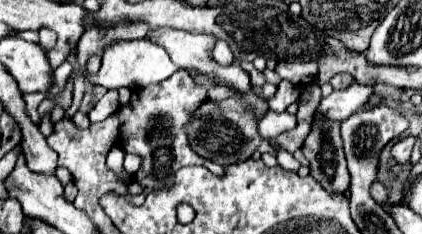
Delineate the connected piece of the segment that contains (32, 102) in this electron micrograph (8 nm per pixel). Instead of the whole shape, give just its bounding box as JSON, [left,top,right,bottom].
[24,96,46,124]

